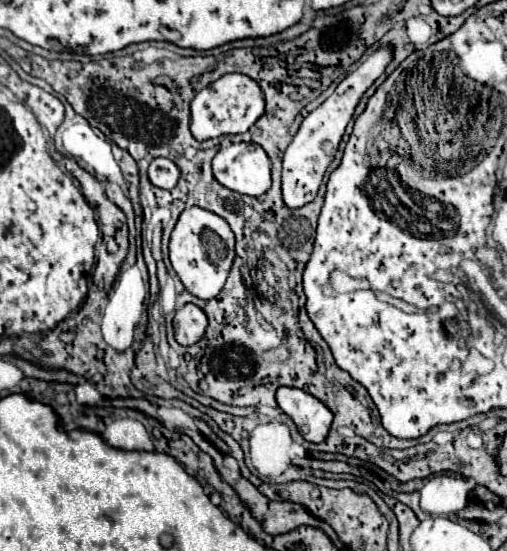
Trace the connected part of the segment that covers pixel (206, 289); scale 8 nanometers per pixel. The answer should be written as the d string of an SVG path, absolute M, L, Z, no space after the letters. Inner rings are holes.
M189 207L179 215L169 241L169 259L181 283L191 295L199 299L213 299L223 289L233 257L235 237L225 219L201 207Z

